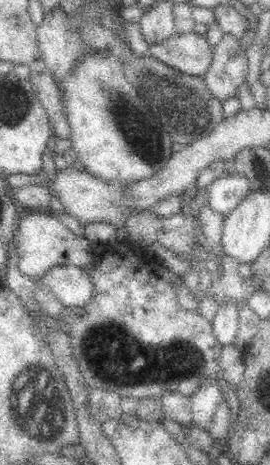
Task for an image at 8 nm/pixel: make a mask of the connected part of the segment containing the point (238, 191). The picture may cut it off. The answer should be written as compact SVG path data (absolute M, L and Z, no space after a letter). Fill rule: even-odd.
M221 173L207 187L208 205L214 212L228 216L250 192L252 190L243 174Z

